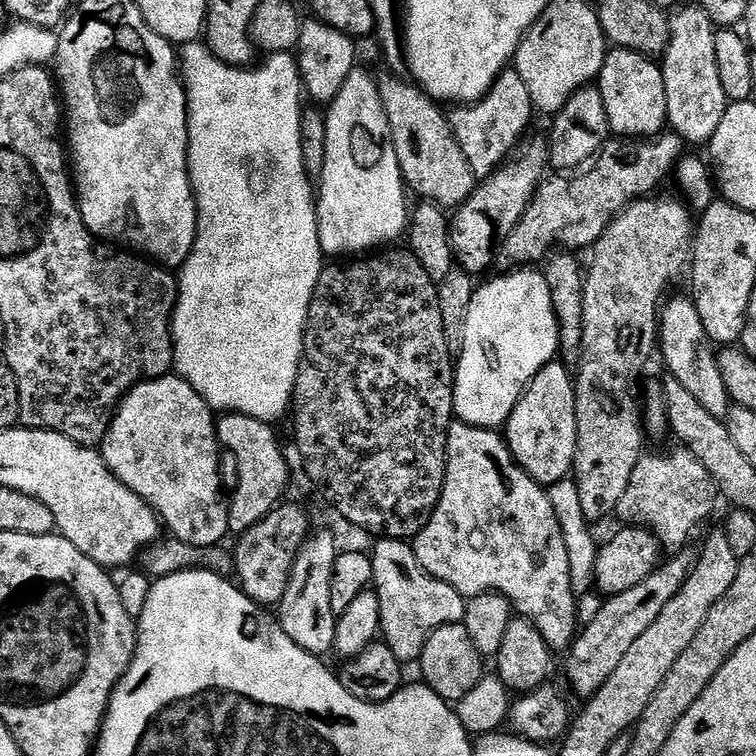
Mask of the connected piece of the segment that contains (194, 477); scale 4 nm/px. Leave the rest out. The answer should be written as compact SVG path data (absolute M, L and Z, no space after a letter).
M178 374L145 379L128 389L116 405L110 423L103 433L102 455L108 469L134 494L151 504L163 527L173 537L196 547L207 548L221 543L228 531L228 504L220 493L220 452L222 445L216 434L217 421L213 409Z

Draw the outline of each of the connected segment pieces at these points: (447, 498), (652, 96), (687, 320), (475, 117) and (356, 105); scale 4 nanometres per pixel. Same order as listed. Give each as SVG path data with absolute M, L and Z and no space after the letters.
M463 422L453 423L448 429L448 465L444 475L444 485L440 491L440 500L432 509L430 515L423 521L422 527L415 533L414 547L416 557L422 567L434 578L446 582L454 591L460 593L465 598L482 596L495 593L497 590L503 590L508 599L512 602L512 607L521 617L532 621L543 640L547 642L551 651L567 651L578 634L580 624L577 597L573 596L570 584L570 554L566 550L566 538L563 537L562 526L559 524L558 514L555 513L554 506L551 505L547 491L535 480L534 477L525 472L517 464L508 448L508 441L499 431L490 428L476 428L472 424Z
M613 47L604 57L598 87L606 102L608 127L617 137L651 138L665 131L668 107L664 69L655 59L642 52L633 52L630 48Z
M684 295L674 297L667 304L668 301L663 305L662 317L658 322L658 348L661 353L664 351L664 364L669 372L667 375L686 386L686 390L690 390L690 394L694 394L694 398L698 398L698 402L702 402L702 406L714 414L714 418L727 421L734 401L728 393L724 369L720 366L717 353L712 353L713 345L702 326L702 318L698 318L696 303Z
M505 70L500 77L494 82L494 86L486 95L474 104L465 104L456 106L451 109L450 119L452 129L462 146L462 152L466 154L466 158L470 162L477 177L487 178L492 175L494 169L505 163L517 151L516 143L524 136L524 131L528 128L528 123L532 120L532 112L534 113L534 105L530 94L526 90L526 82L522 82L522 78L514 70Z
M363 66L353 68L352 73L342 82L342 90L327 105L326 154L324 165L318 169L318 199L316 221L320 235L320 249L328 258L348 258L367 250L376 250L387 240L396 240L405 235L410 224L410 204L404 201L406 181L400 169L394 142L390 139L392 127L384 109L380 84Z

